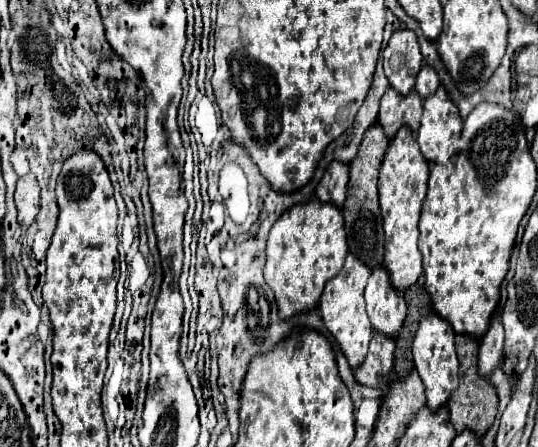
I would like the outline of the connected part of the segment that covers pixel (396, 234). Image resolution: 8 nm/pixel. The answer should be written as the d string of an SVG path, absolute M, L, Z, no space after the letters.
M401 128L389 142L379 174L379 204L385 232L385 270L389 272L389 280L397 290L407 290L409 286L413 286L423 272L421 252L417 248L417 222L427 192L427 180L429 164L427 160L423 160L413 132L409 128Z

